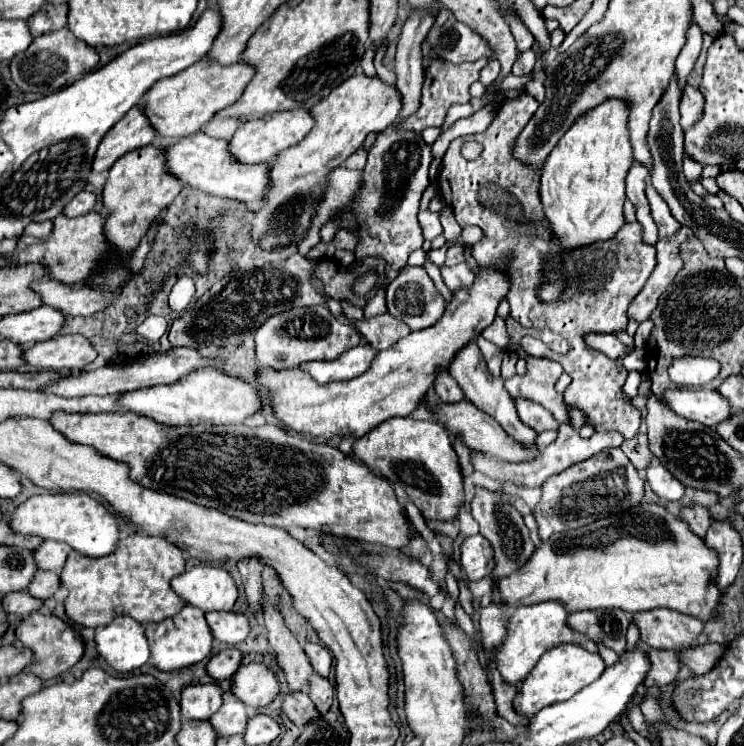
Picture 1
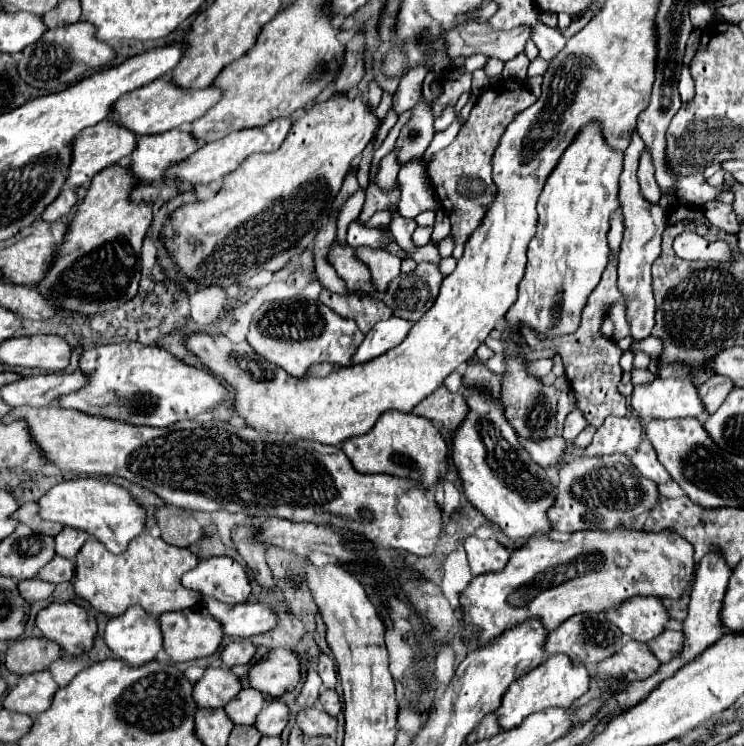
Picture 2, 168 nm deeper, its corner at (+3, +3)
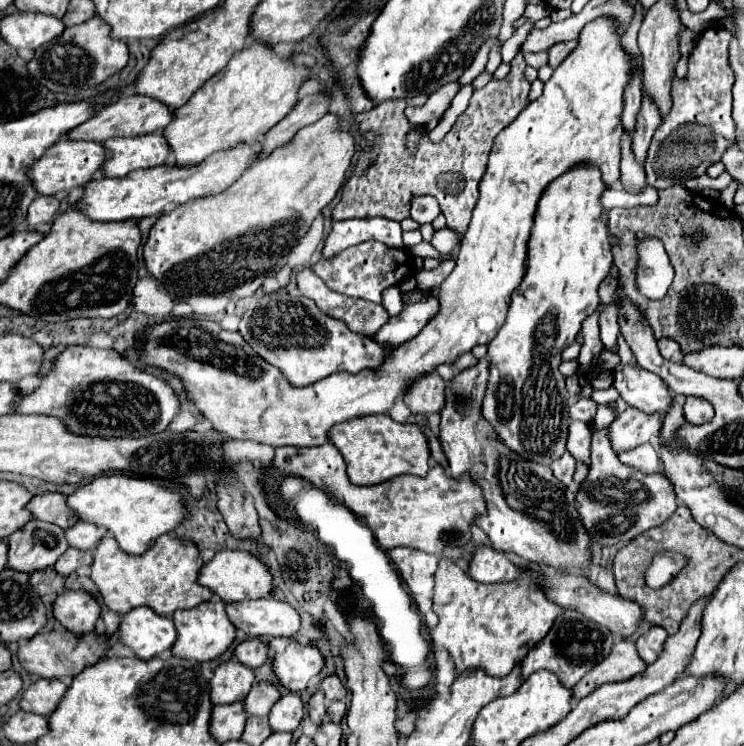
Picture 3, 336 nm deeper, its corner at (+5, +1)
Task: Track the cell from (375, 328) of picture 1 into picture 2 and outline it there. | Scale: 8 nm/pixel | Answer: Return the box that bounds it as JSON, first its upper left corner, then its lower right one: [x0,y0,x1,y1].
[319,289,393,333]

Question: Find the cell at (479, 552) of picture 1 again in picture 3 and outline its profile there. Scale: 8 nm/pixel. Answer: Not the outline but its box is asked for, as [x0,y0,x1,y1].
[469,547,519,583]

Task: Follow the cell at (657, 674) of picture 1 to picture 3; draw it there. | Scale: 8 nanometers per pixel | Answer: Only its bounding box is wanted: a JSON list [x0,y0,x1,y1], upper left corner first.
[571,641,645,699]

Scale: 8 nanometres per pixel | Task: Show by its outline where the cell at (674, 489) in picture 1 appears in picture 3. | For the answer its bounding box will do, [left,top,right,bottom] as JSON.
[621,445,659,473]

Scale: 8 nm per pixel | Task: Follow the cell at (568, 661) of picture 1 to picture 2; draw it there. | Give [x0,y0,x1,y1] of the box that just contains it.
[495,653,591,729]

